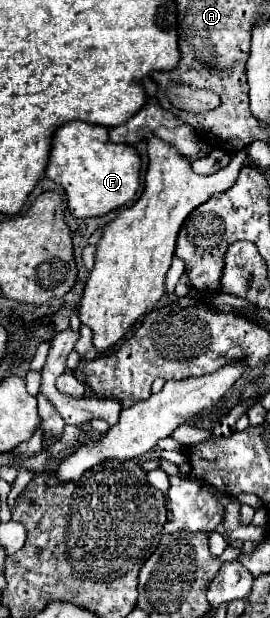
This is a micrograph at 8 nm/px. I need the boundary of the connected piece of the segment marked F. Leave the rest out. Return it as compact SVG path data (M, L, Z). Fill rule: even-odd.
M67 122L53 134L45 174L49 180L63 186L67 208L75 218L91 218L123 208L135 200L139 190L139 168L141 158L137 150L129 144L113 144L105 126Z

